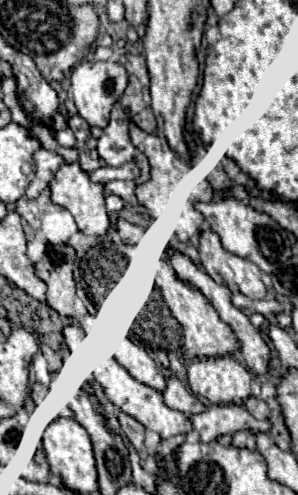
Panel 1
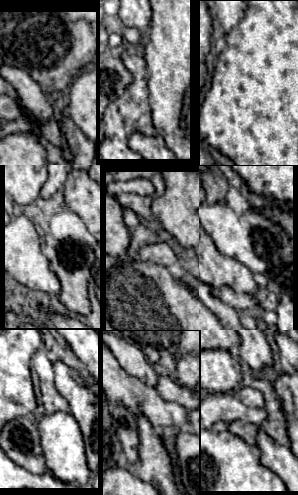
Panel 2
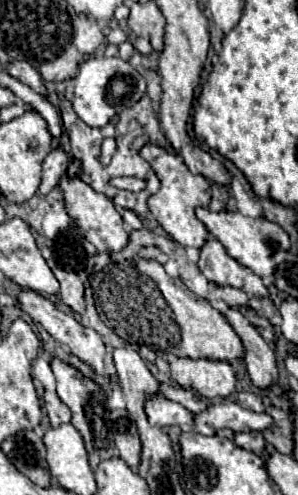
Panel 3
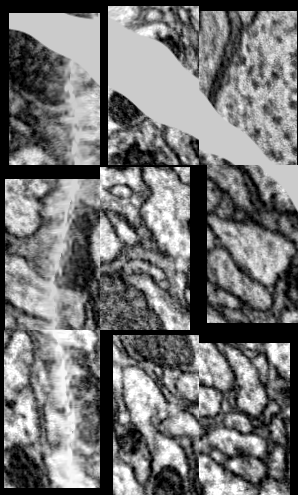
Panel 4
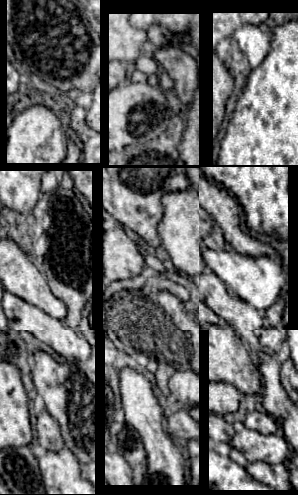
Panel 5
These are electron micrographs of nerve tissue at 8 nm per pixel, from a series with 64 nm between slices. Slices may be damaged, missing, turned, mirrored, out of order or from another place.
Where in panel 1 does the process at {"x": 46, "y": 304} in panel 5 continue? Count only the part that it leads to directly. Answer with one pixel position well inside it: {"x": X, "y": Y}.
{"x": 4, "y": 244}

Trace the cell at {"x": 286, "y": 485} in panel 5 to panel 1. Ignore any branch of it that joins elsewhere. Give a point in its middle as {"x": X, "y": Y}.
{"x": 246, "y": 440}

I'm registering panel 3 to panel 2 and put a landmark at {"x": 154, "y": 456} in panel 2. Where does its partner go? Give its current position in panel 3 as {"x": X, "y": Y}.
{"x": 151, "y": 455}

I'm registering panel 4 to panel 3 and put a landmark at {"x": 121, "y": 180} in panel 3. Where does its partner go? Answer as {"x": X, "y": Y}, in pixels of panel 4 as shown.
{"x": 112, "y": 186}

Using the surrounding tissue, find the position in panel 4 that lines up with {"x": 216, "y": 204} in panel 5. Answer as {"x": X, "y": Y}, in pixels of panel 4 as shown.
{"x": 227, "y": 181}

